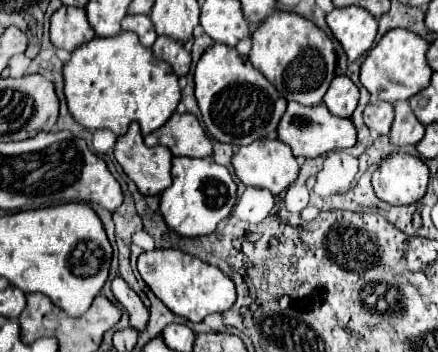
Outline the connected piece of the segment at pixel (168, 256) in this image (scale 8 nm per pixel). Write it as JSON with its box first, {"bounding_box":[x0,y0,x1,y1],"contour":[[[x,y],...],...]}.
{"bounding_box":[138,248,236,322],"contour":[[[174,248],[144,252],[138,258],[138,272],[160,302],[164,302],[174,314],[190,322],[202,322],[212,312],[226,312],[236,302],[234,282],[224,276],[222,270]]]}

